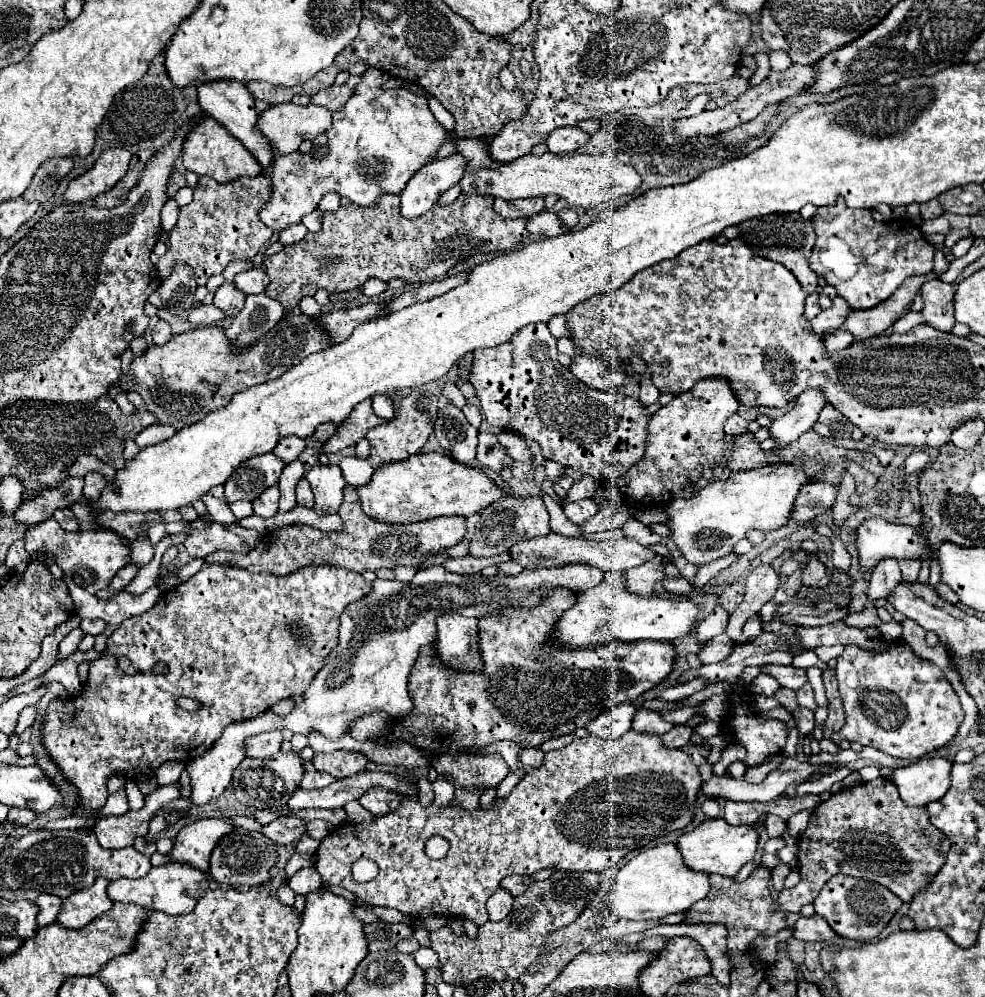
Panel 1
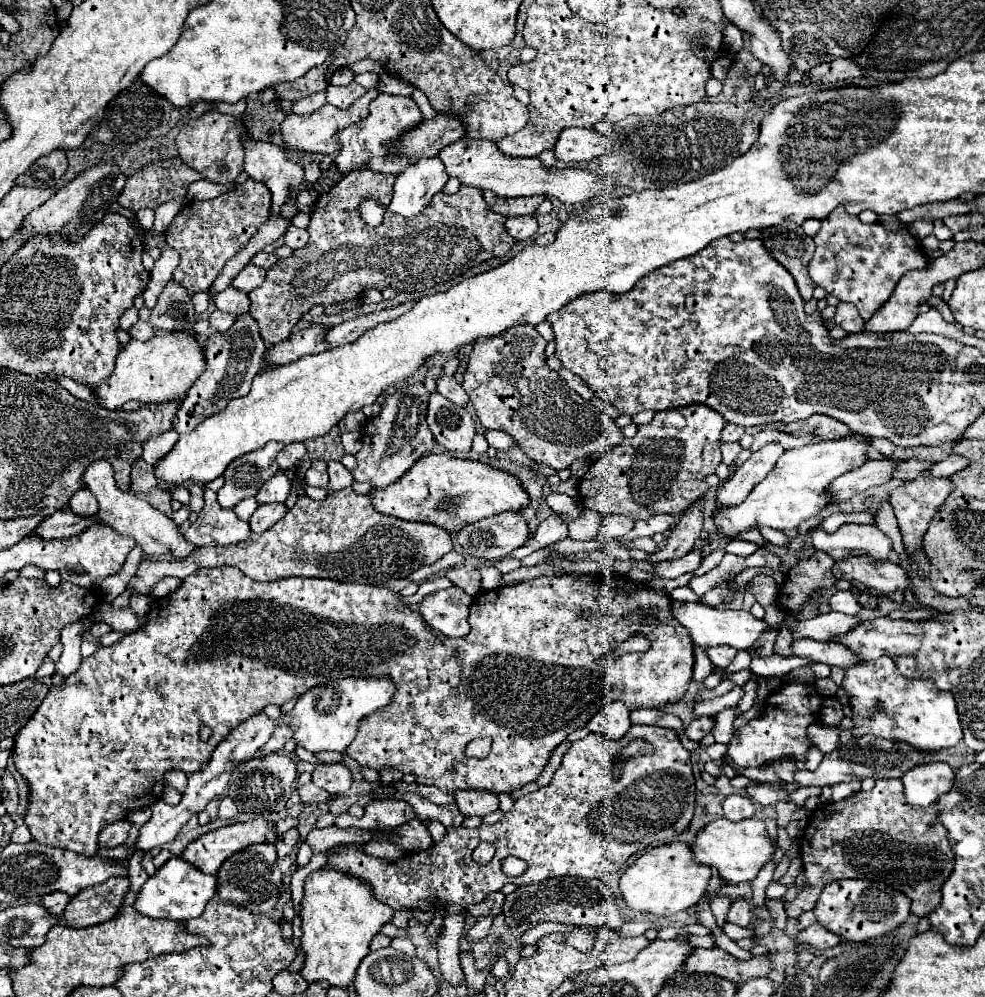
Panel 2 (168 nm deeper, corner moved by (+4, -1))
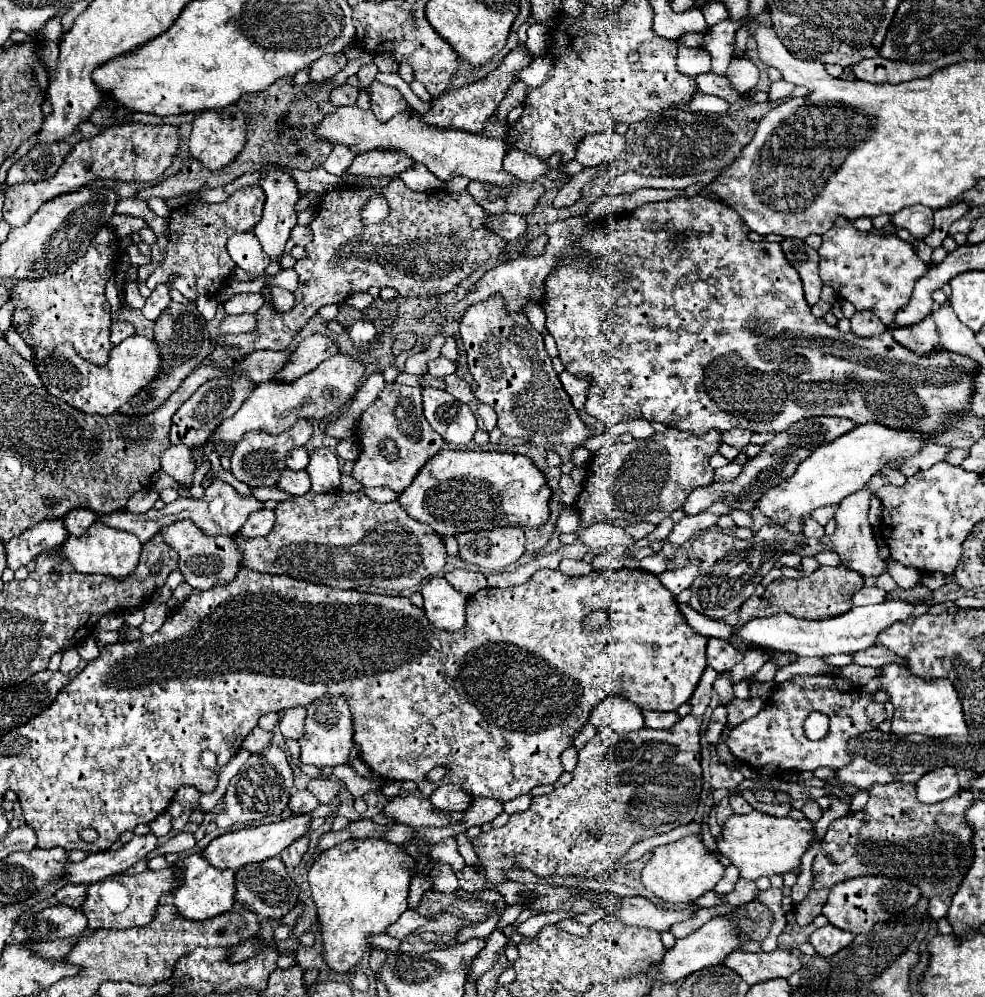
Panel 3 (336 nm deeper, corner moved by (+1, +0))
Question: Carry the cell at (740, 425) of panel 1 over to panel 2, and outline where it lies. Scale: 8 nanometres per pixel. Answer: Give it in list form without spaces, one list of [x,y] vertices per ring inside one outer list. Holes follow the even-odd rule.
[[[725,423],[723,431],[721,431],[721,441],[739,441],[741,435],[745,433],[745,429],[741,425],[733,425],[733,423]]]

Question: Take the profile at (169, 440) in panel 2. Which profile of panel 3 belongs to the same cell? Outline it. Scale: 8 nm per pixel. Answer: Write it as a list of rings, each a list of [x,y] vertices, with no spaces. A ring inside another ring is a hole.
[[[170,446],[162,454],[162,470],[172,476],[180,484],[192,484],[192,474],[194,474],[194,460],[192,460],[192,450],[186,446]]]

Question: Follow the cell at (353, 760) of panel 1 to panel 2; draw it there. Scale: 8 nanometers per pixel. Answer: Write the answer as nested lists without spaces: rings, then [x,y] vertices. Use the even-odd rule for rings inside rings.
[[[339,761],[339,763],[319,763],[313,771],[313,783],[323,787],[325,791],[333,793],[345,793],[351,783],[353,783],[353,775],[351,769]]]

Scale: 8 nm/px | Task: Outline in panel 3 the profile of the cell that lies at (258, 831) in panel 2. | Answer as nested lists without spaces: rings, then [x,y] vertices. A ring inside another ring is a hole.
[[[302,814],[302,816],[290,816],[290,818],[280,820],[280,822],[262,824],[258,828],[242,828],[242,830],[234,830],[234,832],[222,834],[216,840],[210,842],[210,846],[204,850],[204,858],[214,868],[220,868],[220,870],[224,870],[224,868],[240,870],[246,864],[254,864],[254,862],[262,862],[262,860],[278,856],[294,840],[298,840],[300,836],[310,832],[310,822],[312,822],[312,816],[310,814]]]

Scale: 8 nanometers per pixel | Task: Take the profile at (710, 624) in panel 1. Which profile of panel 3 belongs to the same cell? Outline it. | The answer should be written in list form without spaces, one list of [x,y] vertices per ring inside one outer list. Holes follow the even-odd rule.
[[[706,668],[700,684],[696,686],[690,706],[692,712],[674,724],[670,730],[652,730],[642,728],[630,734],[616,734],[612,728],[600,728],[580,752],[578,764],[574,768],[574,778],[550,794],[532,798],[532,804],[526,812],[518,812],[510,816],[510,820],[496,830],[482,832],[472,840],[472,846],[482,862],[482,872],[466,866],[464,872],[456,872],[460,880],[460,888],[478,894],[490,884],[506,882],[506,872],[510,868],[528,868],[536,876],[580,876],[580,878],[596,878],[608,870],[620,856],[624,856],[636,842],[646,840],[656,834],[670,832],[682,824],[690,824],[696,816],[700,792],[702,792],[702,768],[700,768],[700,730],[704,712],[710,704],[712,684],[718,672],[714,668]]]

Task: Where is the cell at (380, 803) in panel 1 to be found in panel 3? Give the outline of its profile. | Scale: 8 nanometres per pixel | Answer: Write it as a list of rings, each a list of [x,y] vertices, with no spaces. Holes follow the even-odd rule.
[[[396,796],[386,808],[386,816],[396,818],[400,824],[412,826],[412,828],[424,828],[424,826],[450,826],[462,820],[464,812],[442,812],[428,798],[418,796]]]

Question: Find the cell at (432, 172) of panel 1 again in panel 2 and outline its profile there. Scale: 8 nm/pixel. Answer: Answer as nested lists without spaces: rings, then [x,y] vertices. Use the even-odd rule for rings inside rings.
[[[439,157],[417,161],[397,177],[389,209],[401,217],[411,219],[429,205],[431,197],[439,193],[447,181],[449,177]]]

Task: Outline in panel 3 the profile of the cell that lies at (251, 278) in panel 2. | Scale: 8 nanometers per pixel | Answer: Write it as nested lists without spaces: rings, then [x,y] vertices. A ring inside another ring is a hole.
[[[252,230],[234,234],[228,240],[226,248],[238,268],[256,276],[264,276],[264,268],[270,264],[270,258],[266,252],[262,252],[262,246],[258,244],[258,238],[254,236]]]

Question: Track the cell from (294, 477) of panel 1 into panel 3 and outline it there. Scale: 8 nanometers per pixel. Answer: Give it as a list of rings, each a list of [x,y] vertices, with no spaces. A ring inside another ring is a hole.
[[[258,510],[254,512],[246,524],[242,526],[242,532],[238,532],[238,536],[242,538],[258,538],[258,536],[266,536],[272,526],[274,526],[274,512],[272,510]]]

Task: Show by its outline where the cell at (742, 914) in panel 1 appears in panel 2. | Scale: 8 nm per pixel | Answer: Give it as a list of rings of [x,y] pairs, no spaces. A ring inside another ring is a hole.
[[[737,899],[731,903],[729,913],[727,913],[727,923],[735,923],[741,927],[757,927],[759,923],[763,923],[763,919],[759,919],[753,913],[753,905],[747,899]]]

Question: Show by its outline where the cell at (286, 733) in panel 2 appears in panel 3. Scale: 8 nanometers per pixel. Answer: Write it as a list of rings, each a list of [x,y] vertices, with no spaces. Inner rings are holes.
[[[306,708],[284,710],[282,718],[280,718],[280,724],[278,724],[282,736],[300,740],[304,736],[304,718],[306,718]]]

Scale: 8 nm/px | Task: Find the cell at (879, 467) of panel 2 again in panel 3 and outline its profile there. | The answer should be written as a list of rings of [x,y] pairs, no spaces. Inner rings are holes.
[[[926,444],[918,456],[906,460],[906,462],[904,462],[902,466],[898,466],[898,468],[904,472],[904,476],[914,476],[916,472],[926,470],[926,468],[934,466],[936,462],[944,460],[948,452],[950,452],[950,448],[946,448],[946,446],[940,446],[940,444]]]

